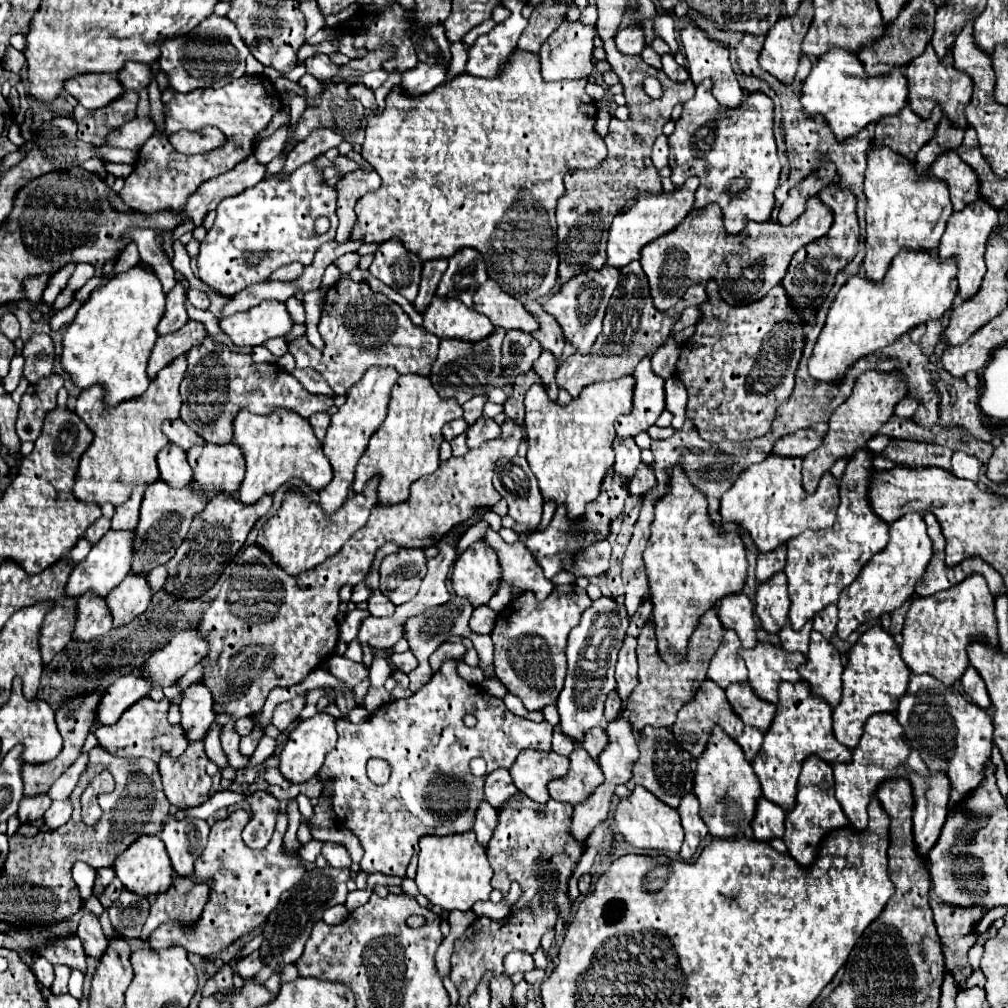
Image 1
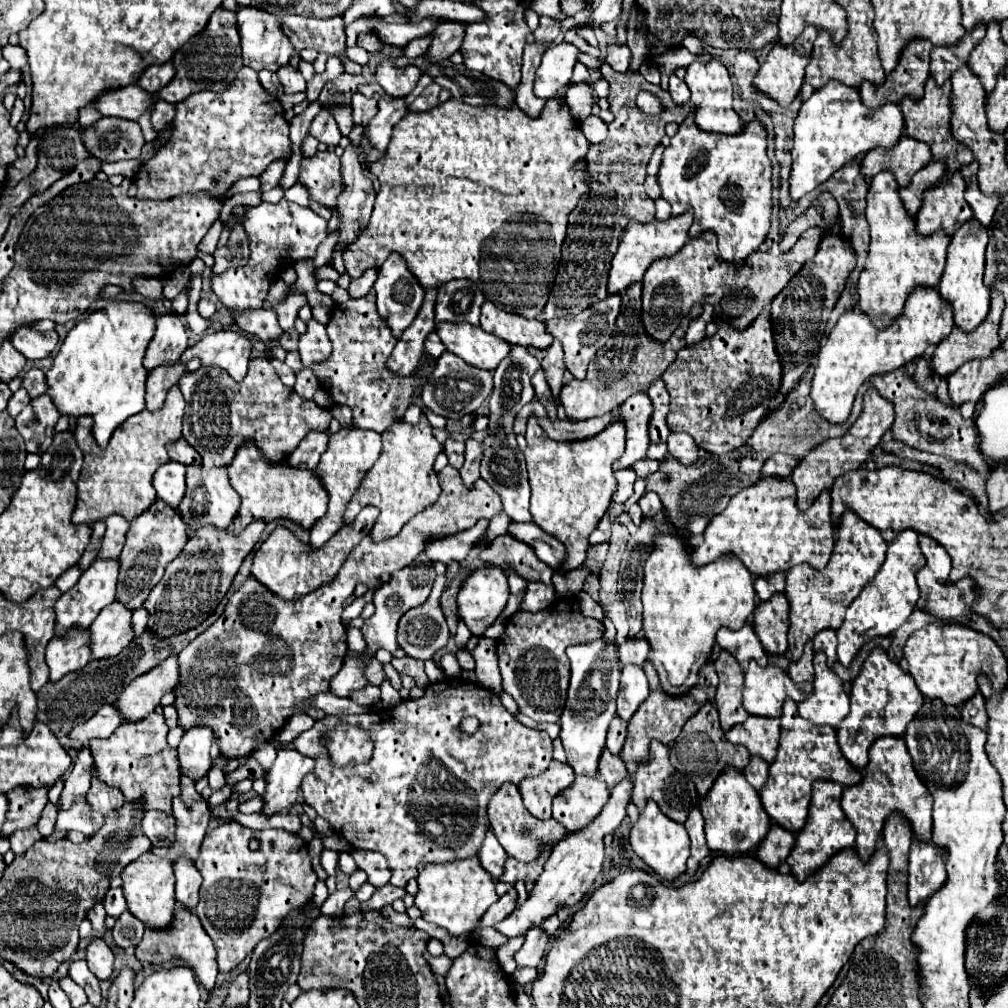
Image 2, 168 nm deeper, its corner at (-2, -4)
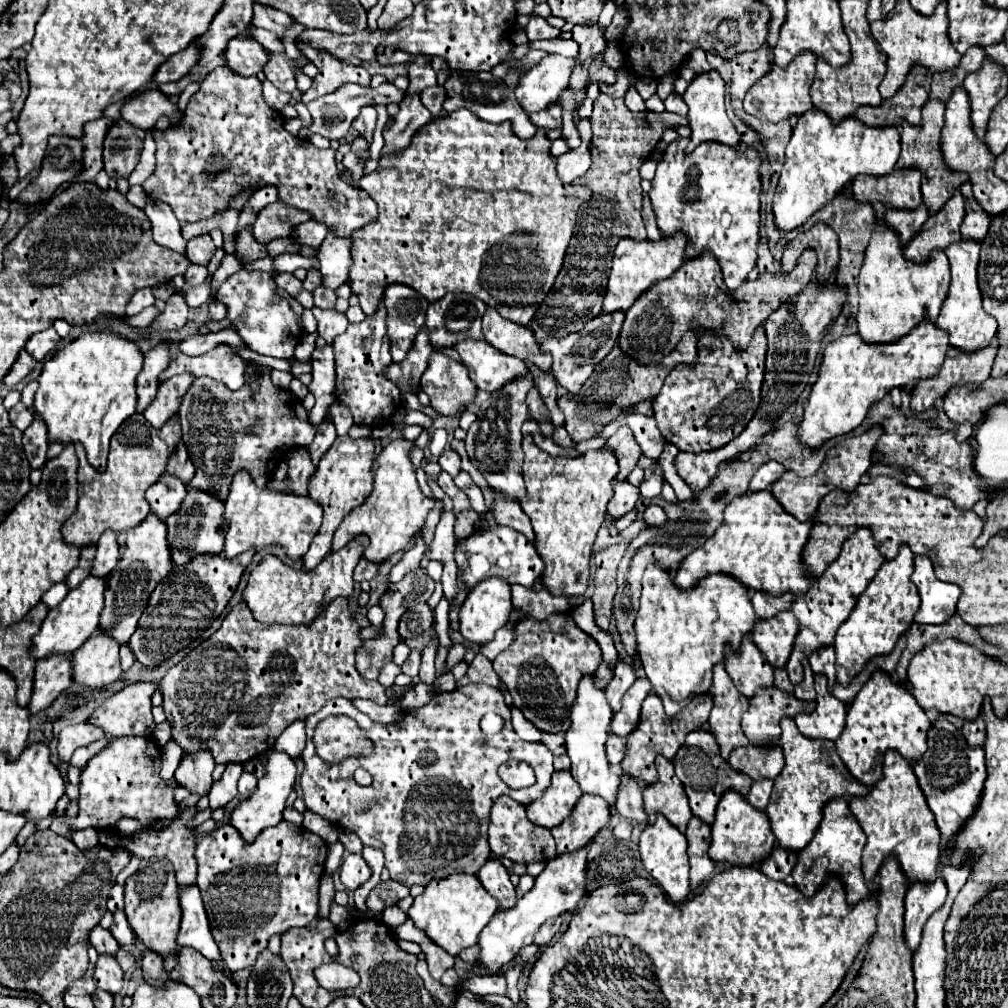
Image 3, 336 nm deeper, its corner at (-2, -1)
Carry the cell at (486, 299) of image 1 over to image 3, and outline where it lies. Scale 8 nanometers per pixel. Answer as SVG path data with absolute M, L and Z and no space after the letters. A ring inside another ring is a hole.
M487 308L483 316L483 334L485 334L485 340L499 352L517 356L523 362L531 362L541 372L549 372L551 356L541 352L529 328L519 326L511 320L505 320L493 308Z

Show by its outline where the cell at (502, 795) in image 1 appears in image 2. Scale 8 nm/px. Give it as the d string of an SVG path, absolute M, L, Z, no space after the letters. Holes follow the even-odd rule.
M503 783L491 797L489 801L489 823L491 823L491 829L495 831L499 843L503 845L503 849L515 857L519 857L519 861L531 861L531 857L535 857L535 841L559 841L559 837L563 837L565 833L565 827L559 825L559 821L555 819L547 819L547 821L541 821L537 817L533 817L523 801L521 801L521 795L517 791L515 785L511 783Z

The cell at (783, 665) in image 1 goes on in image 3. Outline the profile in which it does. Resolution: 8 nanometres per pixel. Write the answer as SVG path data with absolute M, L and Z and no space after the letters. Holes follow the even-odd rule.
M771 686L759 698L751 698L749 710L743 714L743 732L753 746L777 746L781 738L781 718L795 718L813 708L813 702L799 702L795 696Z

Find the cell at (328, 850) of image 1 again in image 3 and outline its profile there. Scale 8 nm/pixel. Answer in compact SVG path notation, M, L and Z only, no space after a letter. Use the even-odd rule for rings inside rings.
M347 854L339 874L341 874L341 882L345 884L345 890L355 892L361 884L365 884L371 878L373 872L361 854Z

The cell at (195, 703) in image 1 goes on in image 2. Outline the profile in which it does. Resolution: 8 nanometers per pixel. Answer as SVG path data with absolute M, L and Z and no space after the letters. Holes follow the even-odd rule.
M189 727L179 743L179 763L181 763L181 773L189 775L191 779L201 779L207 775L211 769L213 761L209 755L211 749L211 739L213 731L209 727Z

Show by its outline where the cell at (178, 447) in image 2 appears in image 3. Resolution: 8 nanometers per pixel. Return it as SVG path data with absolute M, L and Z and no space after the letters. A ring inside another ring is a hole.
M183 442L177 446L175 458L171 458L171 462L167 464L167 474L179 478L183 484L189 484L193 474L195 474L195 466L187 454L187 448L183 446Z

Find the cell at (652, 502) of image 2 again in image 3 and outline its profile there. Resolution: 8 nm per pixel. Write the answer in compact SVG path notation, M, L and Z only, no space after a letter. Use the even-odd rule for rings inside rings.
M651 504L651 506L645 508L643 520L645 520L649 526L657 526L657 528L663 528L663 526L667 524L667 516L665 516L663 508L661 508L661 506L655 506L655 504Z

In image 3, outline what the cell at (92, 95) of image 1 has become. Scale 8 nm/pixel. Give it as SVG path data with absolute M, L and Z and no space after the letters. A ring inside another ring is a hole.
M147 90L121 108L121 118L143 130L153 130L157 120L163 116L169 118L169 126L179 126L183 122L179 106L161 90Z

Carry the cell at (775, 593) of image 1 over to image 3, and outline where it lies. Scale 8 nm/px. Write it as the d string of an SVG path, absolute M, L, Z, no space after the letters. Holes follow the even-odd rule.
M779 612L771 622L757 622L751 634L755 646L773 668L783 668L793 650L799 622L793 612Z

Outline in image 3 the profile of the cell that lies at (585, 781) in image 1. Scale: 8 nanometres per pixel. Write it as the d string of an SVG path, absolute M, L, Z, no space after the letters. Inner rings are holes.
M583 794L571 818L567 818L563 826L551 830L557 844L557 856L587 846L595 838L595 834L607 826L607 822L609 822L609 810L603 798Z

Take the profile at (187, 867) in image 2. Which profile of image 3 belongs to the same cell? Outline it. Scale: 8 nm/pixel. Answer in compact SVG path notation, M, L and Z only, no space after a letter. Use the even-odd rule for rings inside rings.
M189 886L187 890L179 892L181 896L181 910L183 910L183 918L181 918L181 930L177 940L181 940L181 946L191 946L195 950L199 950L211 964L215 972L221 972L225 978L229 978L235 986L235 978L233 972L225 966L223 956L211 936L209 930L209 920L201 902L201 894L197 886Z

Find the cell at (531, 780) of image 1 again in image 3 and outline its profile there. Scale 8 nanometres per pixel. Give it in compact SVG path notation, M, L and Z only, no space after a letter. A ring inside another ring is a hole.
M569 770L555 772L551 786L545 790L543 798L527 806L527 816L533 824L551 830L571 816L581 794L583 792L579 790L579 784L571 778Z

